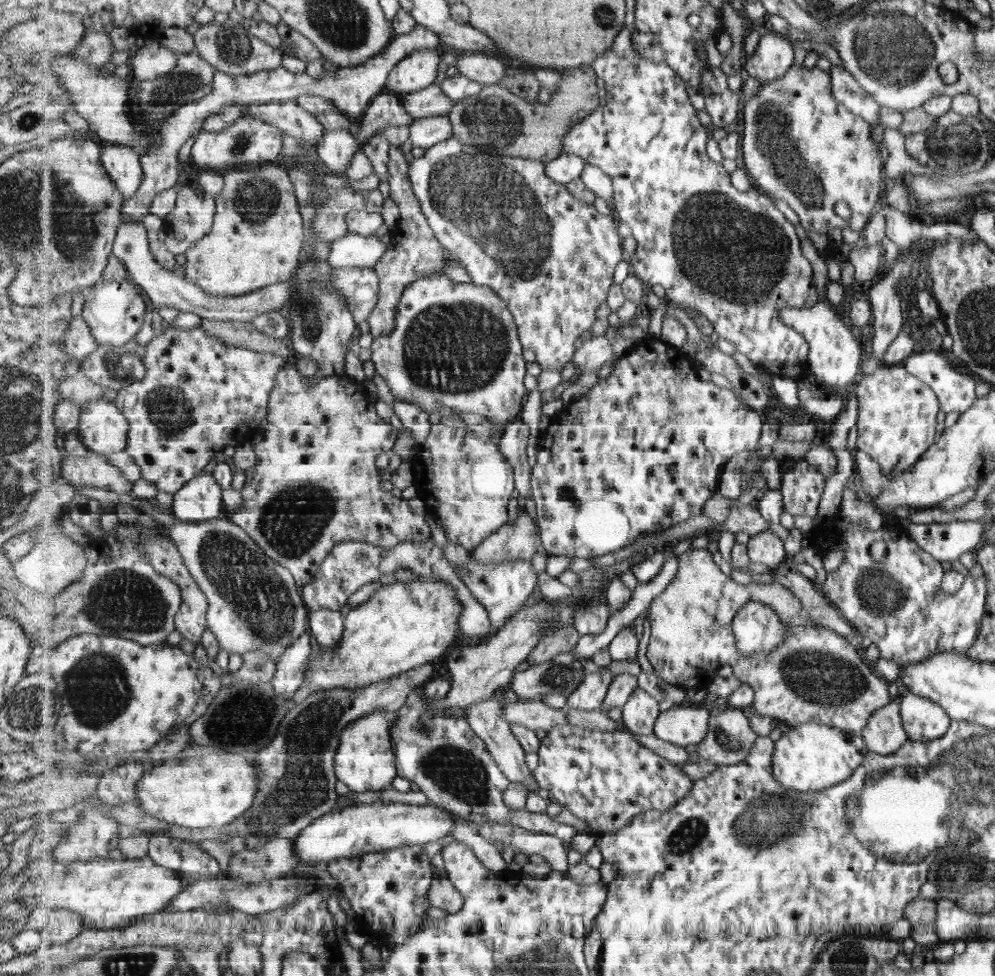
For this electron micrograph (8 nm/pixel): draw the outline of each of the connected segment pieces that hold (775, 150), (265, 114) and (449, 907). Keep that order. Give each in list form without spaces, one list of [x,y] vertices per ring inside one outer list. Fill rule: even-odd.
[[[797,59],[796,63],[789,69],[787,75],[775,81],[762,83],[757,95],[745,104],[741,153],[744,168],[746,169],[753,187],[756,187],[761,193],[769,196],[769,198],[784,201],[789,209],[796,213],[799,225],[803,230],[814,234],[826,234],[829,232],[829,229],[843,229],[850,225],[853,228],[858,228],[861,232],[869,222],[870,217],[881,204],[880,198],[884,182],[885,163],[883,162],[883,157],[881,157],[881,150],[879,150],[878,143],[873,142],[873,136],[871,136],[872,128],[873,125],[869,124],[869,121],[861,118],[861,116],[856,113],[851,112],[844,104],[841,104],[840,101],[837,100],[835,95],[833,95],[831,72],[823,71],[816,66],[811,69],[803,68],[801,59]],[[839,201],[847,203],[851,209],[852,215],[849,220],[843,220],[843,218],[835,212],[835,206],[837,206],[837,202]]]
[[[296,100],[244,105],[242,112],[242,116],[251,116],[276,125],[298,140],[319,142],[325,130],[325,126],[317,120],[317,116],[307,112]]]
[[[433,866],[433,884],[429,890],[429,904],[441,909],[448,914],[457,914],[463,910],[465,898],[457,890],[456,885],[448,876],[441,878],[436,874],[436,868]]]

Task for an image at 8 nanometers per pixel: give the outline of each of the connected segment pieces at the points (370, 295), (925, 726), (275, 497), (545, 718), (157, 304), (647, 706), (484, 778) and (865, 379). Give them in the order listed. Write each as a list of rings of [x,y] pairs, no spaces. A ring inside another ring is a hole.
[[[334,268],[333,287],[349,301],[349,309],[357,324],[365,322],[379,302],[379,276],[371,268]]]
[[[902,692],[898,698],[900,722],[909,741],[935,741],[941,739],[951,718],[936,704],[911,692]]]
[[[293,362],[285,364],[278,372],[264,436],[254,446],[257,464],[246,473],[242,506],[229,515],[273,560],[285,565],[302,587],[313,582],[321,563],[332,554],[336,544],[365,541],[393,548],[404,542],[431,540],[426,518],[413,511],[409,500],[393,496],[391,491],[379,486],[377,456],[390,453],[397,440],[397,428],[386,424],[375,412],[364,382],[358,384],[344,374],[324,376],[313,386],[309,382],[309,372],[301,374]]]
[[[541,699],[519,700],[514,704],[505,702],[503,712],[510,725],[521,724],[532,730],[545,731],[547,734],[551,729],[564,725],[564,717],[567,716],[565,709],[553,709]]]
[[[136,220],[124,222],[118,229],[113,255],[125,264],[128,269],[128,278],[146,292],[153,306],[157,309],[163,306],[171,306],[171,308],[177,308],[181,312],[195,312],[201,318],[207,318],[211,321],[216,318],[226,322],[232,322],[233,320],[253,322],[254,318],[260,314],[277,311],[279,308],[289,308],[291,301],[295,297],[299,297],[295,296],[297,284],[293,283],[292,280],[270,284],[268,287],[260,288],[248,295],[210,296],[197,284],[160,266],[156,257],[152,254],[150,238],[147,234],[147,228],[143,226],[142,222],[136,222]]]
[[[637,688],[626,706],[622,708],[623,722],[635,735],[652,736],[661,715],[659,700]]]
[[[418,690],[412,692],[406,706],[398,714],[400,718],[392,728],[398,776],[417,783],[428,802],[449,810],[476,827],[488,823],[510,823],[523,830],[557,836],[569,846],[577,834],[575,828],[553,821],[546,813],[511,810],[505,804],[503,794],[511,780],[505,776],[504,770],[489,753],[486,743],[472,730],[467,719],[440,715],[433,717],[434,704],[427,703]]]
[[[898,366],[877,369],[872,375],[863,375],[855,388],[857,399],[859,399],[859,416],[857,424],[856,448],[865,451],[871,458],[880,464],[882,476],[890,480],[914,463],[927,450],[934,441],[936,418],[940,408],[935,393],[915,376],[907,374],[905,368]]]

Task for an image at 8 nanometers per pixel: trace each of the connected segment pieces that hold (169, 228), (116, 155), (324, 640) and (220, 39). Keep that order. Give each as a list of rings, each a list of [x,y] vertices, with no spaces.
[[[190,185],[178,189],[175,209],[163,220],[163,228],[170,252],[185,255],[211,233],[216,216],[216,198]]]
[[[104,145],[101,160],[124,198],[134,198],[146,175],[140,153],[127,146]]]
[[[321,608],[311,612],[309,617],[310,633],[314,635],[319,645],[329,650],[335,650],[343,638],[344,621],[338,612]]]
[[[230,19],[222,22],[210,22],[201,26],[201,30],[194,34],[198,52],[207,62],[217,70],[232,74],[246,75],[260,70],[271,70],[281,67],[283,53],[275,46],[257,38],[250,31],[249,24],[238,23]]]

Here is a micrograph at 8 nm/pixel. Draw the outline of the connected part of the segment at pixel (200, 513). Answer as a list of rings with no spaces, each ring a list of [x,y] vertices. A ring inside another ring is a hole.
[[[213,474],[201,475],[191,480],[173,496],[172,512],[187,522],[223,518],[227,516],[224,506],[224,490]]]

